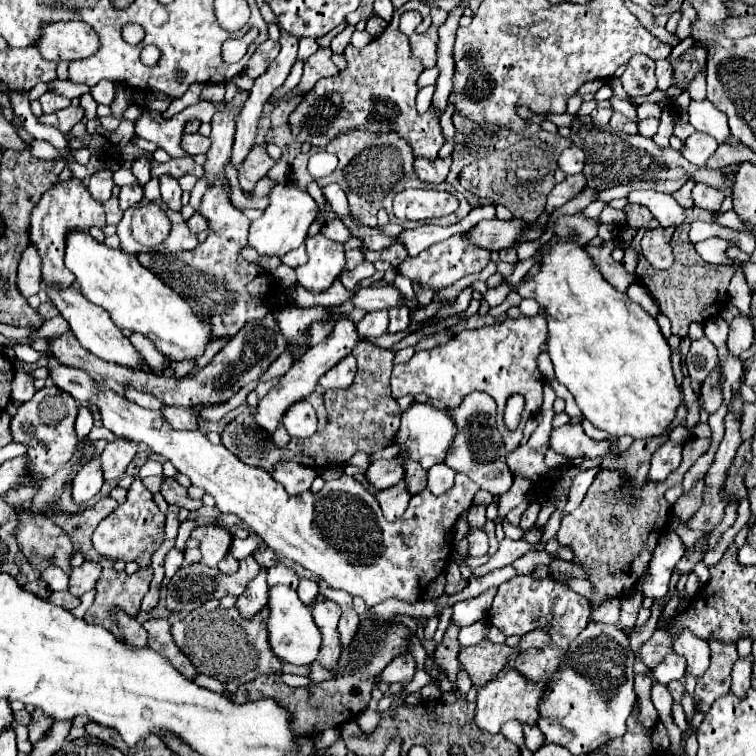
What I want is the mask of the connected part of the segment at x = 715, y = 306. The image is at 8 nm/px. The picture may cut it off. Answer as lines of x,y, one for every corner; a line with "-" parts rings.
684,222
676,228
672,236
672,250
674,250
672,268
668,270
652,268
642,256
642,252
640,252
640,262
638,262
640,282
660,302
664,316
668,316
668,320
672,322
672,334
678,338
686,338
688,326
692,322
706,322
708,318
718,316
722,312
722,304
728,300
728,284
736,272
732,266
712,266
704,262
694,250
694,244
688,238
688,230
690,226

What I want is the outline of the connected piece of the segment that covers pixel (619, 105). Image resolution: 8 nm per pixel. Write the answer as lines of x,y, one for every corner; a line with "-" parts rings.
612,96
612,98
610,98
610,104
612,104
614,112
620,112
620,114
624,114
624,116
628,116
628,118
636,118
636,120
638,120
636,108
634,108
630,102
626,102
626,100
620,100
620,98

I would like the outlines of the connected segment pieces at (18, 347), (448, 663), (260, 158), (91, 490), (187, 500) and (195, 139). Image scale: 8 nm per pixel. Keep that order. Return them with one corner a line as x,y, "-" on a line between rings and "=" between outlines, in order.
14,344
12,350
14,350
14,354
16,354
18,360
28,362
28,364
34,364
34,362
36,362
38,358
42,358
42,356
48,358
48,352
36,352
34,348
30,348
30,346
26,346
26,344
=
450,624
446,628
446,632
444,632
442,642
436,646
436,652
434,652
434,660
448,672
450,682
456,682
458,670
460,670
460,662
458,662
458,652
460,652
458,630
460,630
460,626
=
254,144
252,150
248,152
248,156
244,158
244,162
240,164
240,170
238,170
240,172
238,174
240,186
244,190
252,190
256,186
256,182
260,178
264,178
274,164
276,162
266,152
266,144
=
94,456
82,466
82,470
72,480
74,500
76,502
92,500
100,492
102,484
104,484
104,478
102,478
102,468
100,468
100,458
=
170,478
164,480
164,486
162,486
162,496
166,498
168,504
176,504
180,508
186,508
186,510
198,510
202,508
202,500
194,500
188,496
188,490
184,486
176,486
176,482
172,482
=
182,134
182,150
188,152
190,156
206,154
208,146
210,146
208,138
204,138
200,134

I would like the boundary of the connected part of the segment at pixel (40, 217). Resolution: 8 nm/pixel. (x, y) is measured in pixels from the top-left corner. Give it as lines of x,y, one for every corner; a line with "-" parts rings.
58,180
52,190
44,192
40,202
34,206
30,214
30,242
36,246
40,258
42,258
42,280
44,282
60,282
60,286
72,284
72,274
68,274
64,266
64,234
68,230
84,230
88,232
92,226
104,228
104,208
100,202
96,202
88,186
78,180

